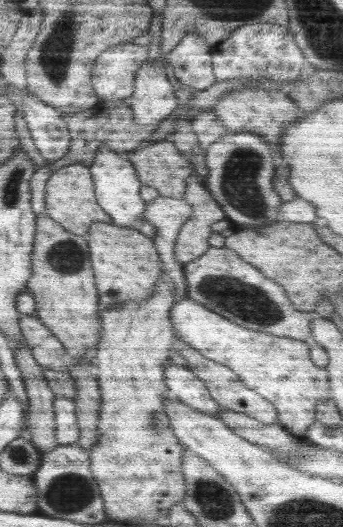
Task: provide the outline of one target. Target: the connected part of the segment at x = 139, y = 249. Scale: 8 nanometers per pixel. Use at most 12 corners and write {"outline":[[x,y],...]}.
{"outline":[[90,224],[100,310],[150,299],[164,273],[152,238]]}

